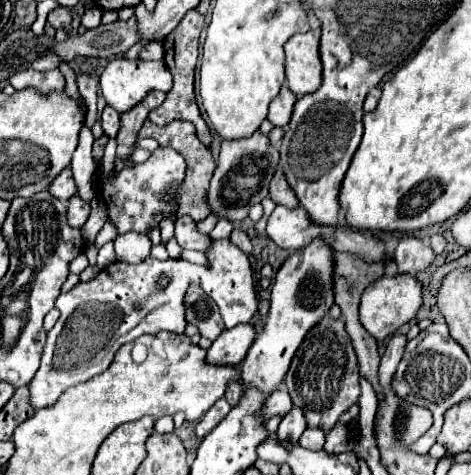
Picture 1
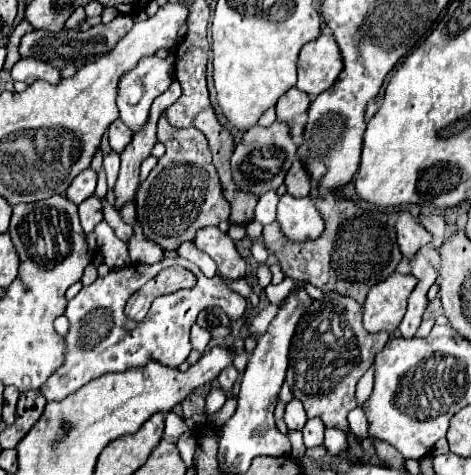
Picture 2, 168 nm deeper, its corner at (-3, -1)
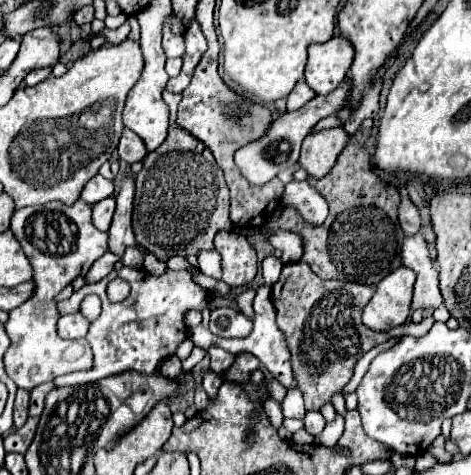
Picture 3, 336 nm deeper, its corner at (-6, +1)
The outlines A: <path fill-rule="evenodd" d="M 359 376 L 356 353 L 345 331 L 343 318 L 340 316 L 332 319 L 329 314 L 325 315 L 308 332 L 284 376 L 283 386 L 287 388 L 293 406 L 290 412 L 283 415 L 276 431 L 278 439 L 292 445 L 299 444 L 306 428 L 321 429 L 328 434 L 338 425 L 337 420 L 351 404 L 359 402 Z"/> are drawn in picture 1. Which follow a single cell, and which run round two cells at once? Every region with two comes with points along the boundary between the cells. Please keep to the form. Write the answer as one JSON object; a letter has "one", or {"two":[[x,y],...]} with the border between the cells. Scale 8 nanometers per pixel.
{"A":{"two":[[293,406],[297,406],[302,412],[307,427]]}}

